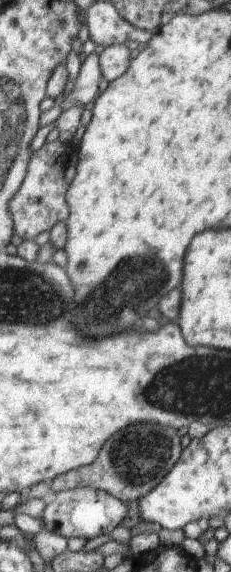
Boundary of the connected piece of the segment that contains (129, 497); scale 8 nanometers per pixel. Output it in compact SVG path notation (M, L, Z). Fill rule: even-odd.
M156 424L128 426L126 430L122 430L122 434L114 434L114 438L106 442L106 446L100 450L94 462L57 476L50 482L50 488L59 493L76 487L92 487L106 491L130 505L132 500L139 501L154 490L178 462L178 457L183 451L180 447L180 439L176 430L166 430L164 426L156 426ZM132 434L136 434L134 440Z

